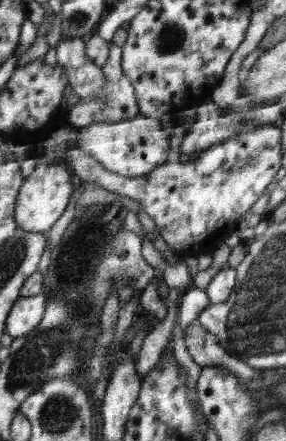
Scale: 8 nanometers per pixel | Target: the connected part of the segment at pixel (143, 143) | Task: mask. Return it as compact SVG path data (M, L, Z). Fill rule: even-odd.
M134 116L117 122L98 122L77 128L80 134L73 142L90 154L104 169L126 177L140 177L166 163L170 153L170 136L160 124L160 119Z

